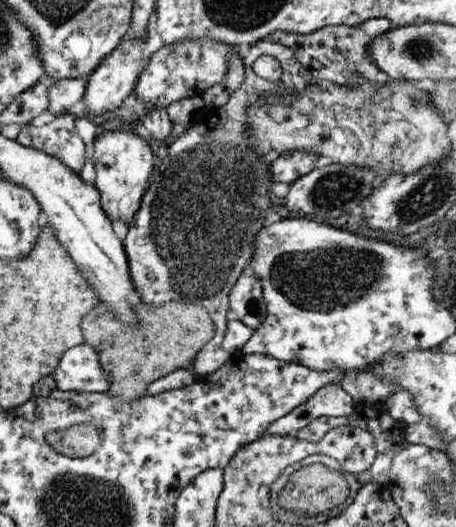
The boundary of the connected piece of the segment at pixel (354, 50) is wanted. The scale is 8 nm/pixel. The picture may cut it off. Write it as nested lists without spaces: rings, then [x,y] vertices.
[[[373,18],[363,22],[361,26],[323,26],[308,34],[296,34],[284,31],[271,32],[267,40],[281,44],[294,53],[299,64],[306,69],[315,80],[330,80],[337,84],[348,84],[354,74],[360,74],[367,80],[374,80],[379,67],[369,59],[366,48],[369,41],[381,36],[389,30],[389,22],[385,18]]]

